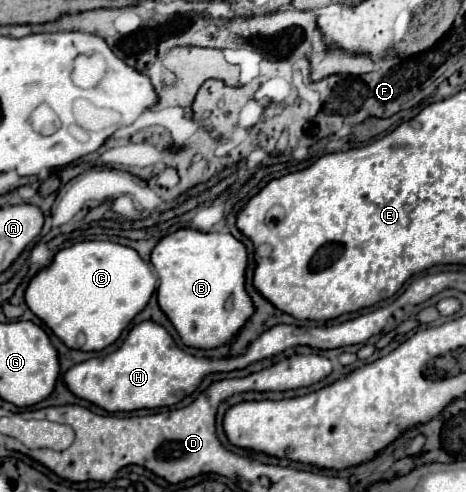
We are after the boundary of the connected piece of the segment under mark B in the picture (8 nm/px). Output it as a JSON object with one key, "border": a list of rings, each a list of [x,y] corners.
{"border":[[[179,229],[157,243],[151,253],[151,263],[159,277],[157,301],[187,347],[221,347],[233,341],[251,319],[255,305],[245,287],[247,259],[247,247],[231,233]]]}

